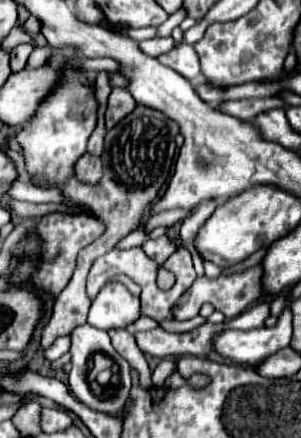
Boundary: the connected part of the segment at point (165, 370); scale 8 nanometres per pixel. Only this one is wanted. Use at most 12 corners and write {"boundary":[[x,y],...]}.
{"boundary":[[162,359],[152,373],[152,385],[162,387],[174,371],[176,359]]}

